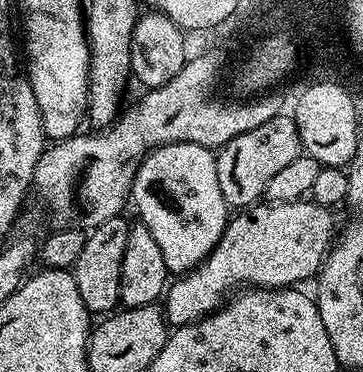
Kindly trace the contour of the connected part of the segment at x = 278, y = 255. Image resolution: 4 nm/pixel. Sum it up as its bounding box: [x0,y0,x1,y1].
[163,199,335,325]

